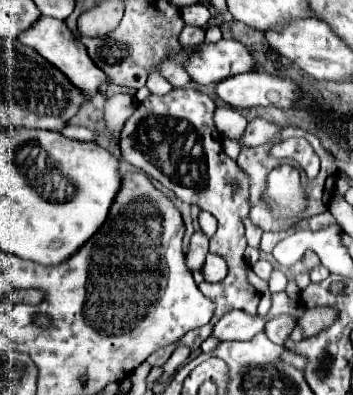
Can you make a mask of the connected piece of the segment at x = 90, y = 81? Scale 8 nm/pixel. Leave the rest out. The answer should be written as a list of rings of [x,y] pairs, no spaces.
[[[40,16],[40,18],[36,18],[36,22],[30,28],[20,32],[18,40],[22,44],[34,48],[42,58],[46,58],[58,70],[62,70],[68,76],[68,80],[86,94],[86,98],[92,98],[98,92],[98,86],[106,80],[106,74],[90,60],[90,56],[86,54],[86,48],[82,46],[82,42],[78,42],[78,38],[74,38],[74,34],[70,34],[64,20]]]

